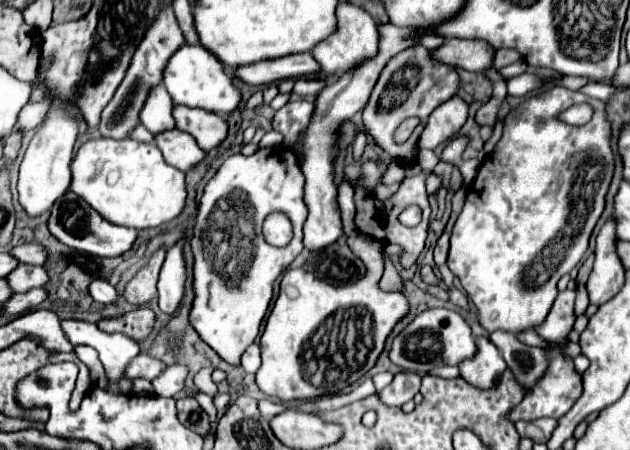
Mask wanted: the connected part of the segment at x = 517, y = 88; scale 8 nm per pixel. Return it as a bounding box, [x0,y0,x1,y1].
[507,72,531,96]

